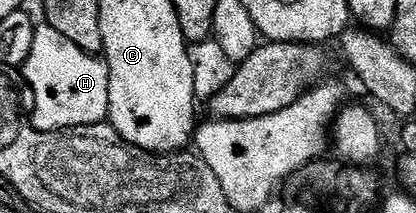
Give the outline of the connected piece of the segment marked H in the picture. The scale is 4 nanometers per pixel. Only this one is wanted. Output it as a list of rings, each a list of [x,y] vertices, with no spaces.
[[[46,25],[35,28],[33,49],[26,63],[21,68],[21,75],[27,78],[31,91],[35,94],[35,112],[29,115],[29,122],[38,131],[66,132],[68,127],[88,127],[94,123],[102,123],[108,118],[109,109],[109,69],[99,55],[91,55],[85,49],[73,45],[69,37],[61,37],[57,29]]]

